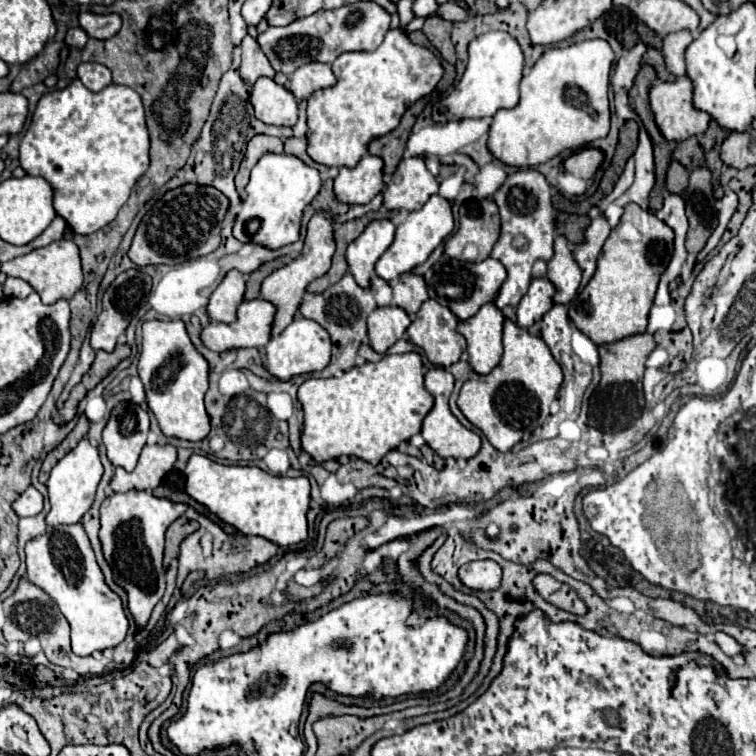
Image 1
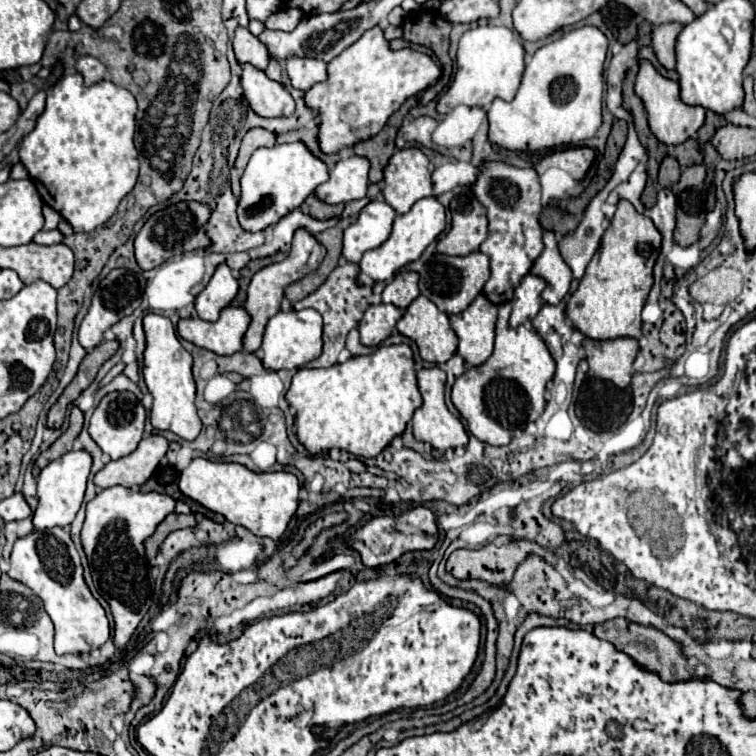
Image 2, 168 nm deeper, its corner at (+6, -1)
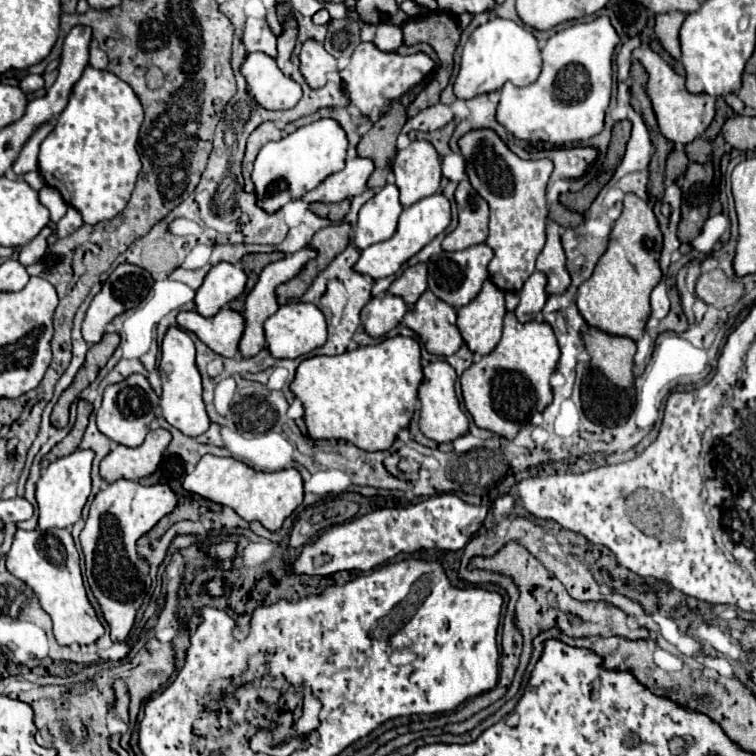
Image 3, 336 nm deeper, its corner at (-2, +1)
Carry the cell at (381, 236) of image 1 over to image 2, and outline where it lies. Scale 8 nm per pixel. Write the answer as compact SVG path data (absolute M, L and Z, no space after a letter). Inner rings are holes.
M370 201L360 211L356 223L346 229L342 255L352 263L358 263L368 249L376 249L388 239L394 217L396 211L386 201Z

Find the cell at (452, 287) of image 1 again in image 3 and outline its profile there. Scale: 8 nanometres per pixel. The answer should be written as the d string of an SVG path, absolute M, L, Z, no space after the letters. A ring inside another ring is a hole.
M484 243L474 245L470 249L464 251L454 251L454 253L446 253L442 251L438 255L438 259L430 265L430 273L428 273L428 289L440 297L444 303L452 305L454 309L460 309L464 305L468 305L482 289L482 283L488 279L488 263L494 257L492 249Z

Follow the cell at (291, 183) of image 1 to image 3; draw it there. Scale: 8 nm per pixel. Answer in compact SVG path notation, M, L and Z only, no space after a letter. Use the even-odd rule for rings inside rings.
M320 119L316 123L300 127L298 131L286 135L276 143L266 143L260 149L252 171L252 181L256 187L256 205L266 213L276 213L288 201L302 199L306 191L312 191L324 179L328 179L344 167L346 147L346 133L334 119Z

